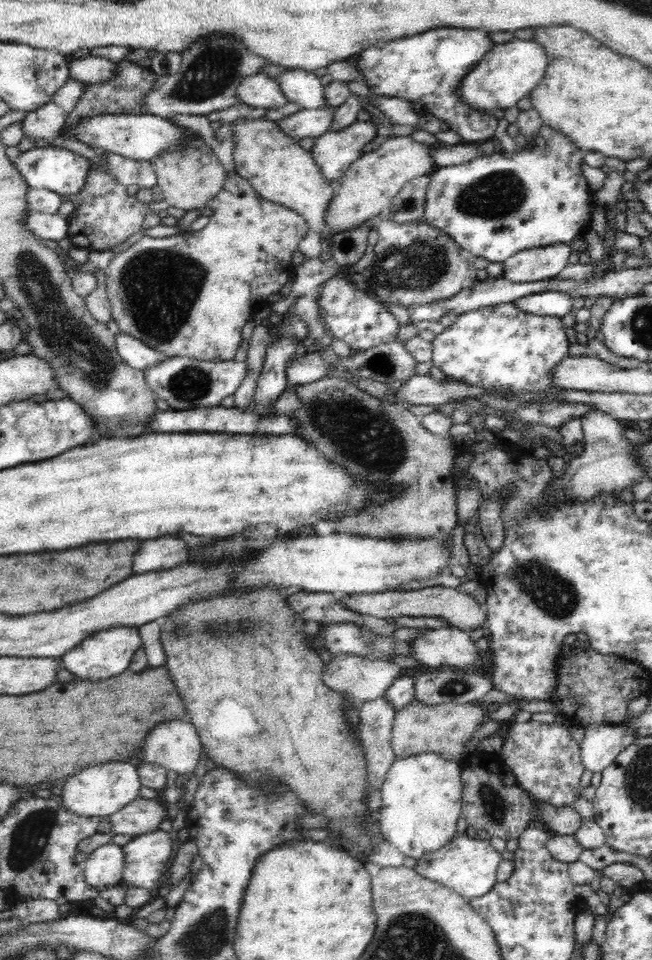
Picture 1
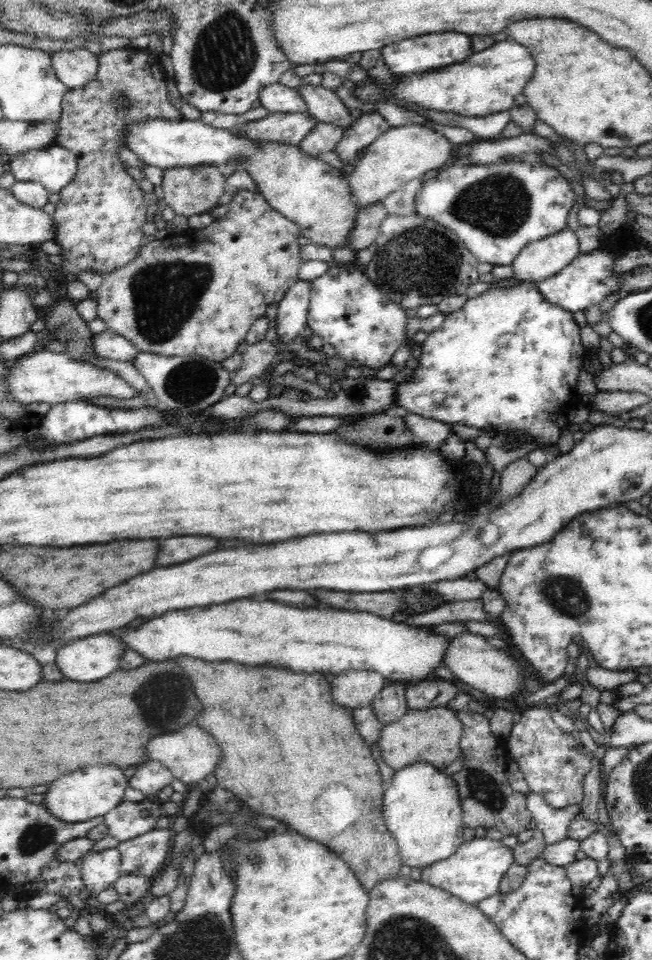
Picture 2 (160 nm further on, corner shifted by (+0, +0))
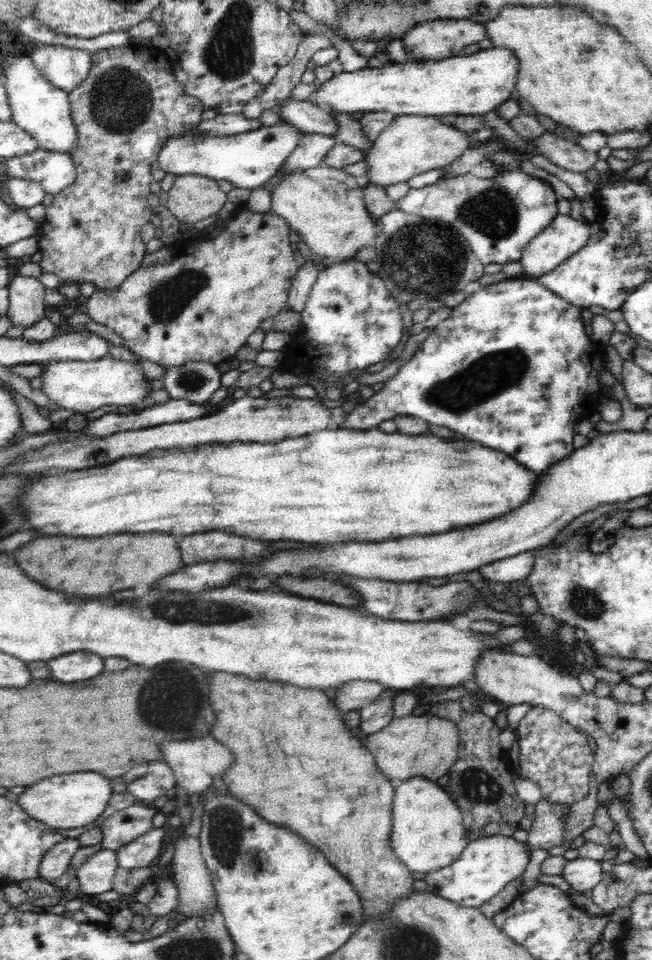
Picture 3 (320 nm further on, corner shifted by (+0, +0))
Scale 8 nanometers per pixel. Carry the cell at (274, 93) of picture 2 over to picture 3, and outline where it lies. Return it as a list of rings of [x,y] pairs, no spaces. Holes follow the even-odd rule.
[[[287,97],[279,101],[277,110],[281,114],[281,120],[288,121],[302,133],[334,137],[338,134],[336,119],[329,111],[312,103],[310,99],[296,101]]]

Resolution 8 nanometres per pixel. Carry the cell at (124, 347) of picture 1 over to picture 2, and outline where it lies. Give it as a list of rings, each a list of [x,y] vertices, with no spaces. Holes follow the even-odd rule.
[[[105,329],[100,333],[96,333],[94,338],[94,352],[102,358],[110,358],[110,360],[121,360],[122,362],[131,362],[138,364],[142,358],[140,351],[134,348],[134,345],[124,338],[118,336],[115,332]]]

